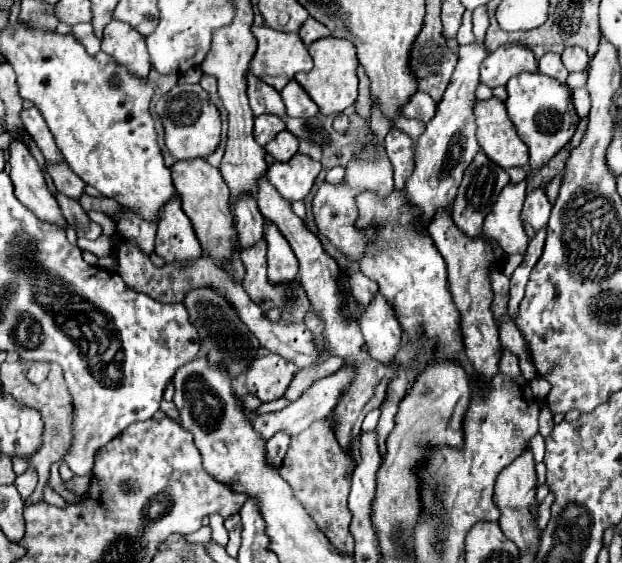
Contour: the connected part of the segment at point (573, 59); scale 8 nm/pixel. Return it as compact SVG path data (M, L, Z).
M568 47L562 53L562 63L570 73L584 71L588 67L588 61L590 61L590 57L582 47Z

